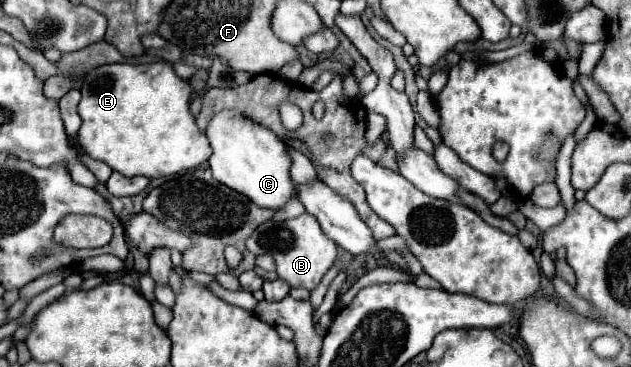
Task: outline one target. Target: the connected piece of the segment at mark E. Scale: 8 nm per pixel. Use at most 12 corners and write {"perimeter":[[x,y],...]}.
{"perimeter":[[170,63],[84,77],[76,143],[126,177],[208,161]]}

